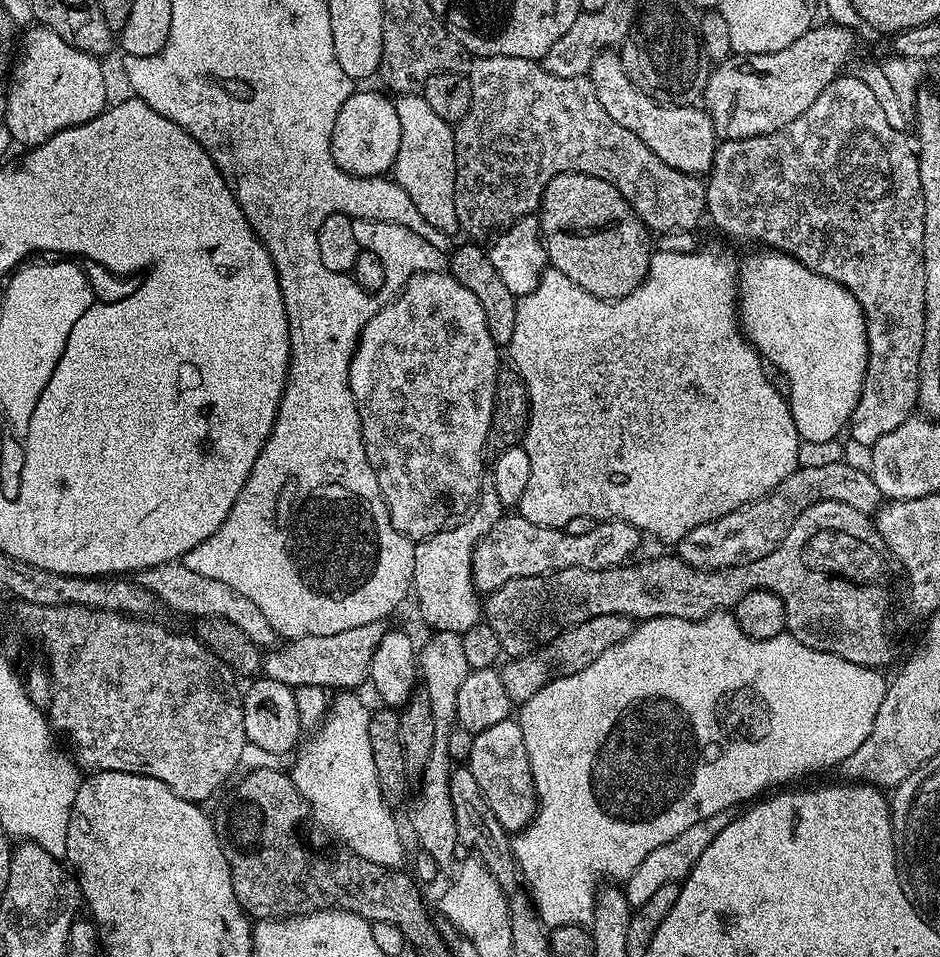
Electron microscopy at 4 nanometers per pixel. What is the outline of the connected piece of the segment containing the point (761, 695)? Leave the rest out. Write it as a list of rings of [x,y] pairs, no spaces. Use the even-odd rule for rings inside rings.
[[[728,610],[712,612],[701,620],[655,616],[653,620],[637,623],[629,636],[610,646],[610,650],[598,654],[598,658],[594,658],[586,670],[578,670],[569,676],[557,675],[538,690],[540,696],[548,700],[548,720],[552,720],[552,724],[620,724],[620,736],[528,736],[525,746],[538,807],[531,824],[523,829],[524,848],[520,848],[519,860],[528,864],[526,876],[536,880],[535,886],[540,888],[540,892],[552,892],[552,896],[560,896],[560,920],[576,920],[581,926],[591,925],[600,876],[631,876],[642,858],[650,854],[650,850],[666,846],[666,842],[690,830],[694,822],[719,812],[728,812],[731,804],[743,805],[759,797],[767,784],[780,786],[785,783],[783,780],[787,776],[796,776],[799,772],[816,772],[819,768],[832,768],[835,764],[836,767],[843,765],[844,760],[850,758],[850,754],[854,754],[862,742],[866,742],[874,726],[878,706],[882,706],[882,698],[888,689],[886,680],[880,674],[875,668],[855,664],[829,652],[814,650],[790,634],[765,640],[750,638],[736,621],[735,615]],[[568,896],[584,896],[584,900],[568,900]]]

